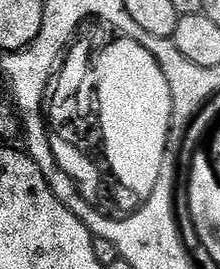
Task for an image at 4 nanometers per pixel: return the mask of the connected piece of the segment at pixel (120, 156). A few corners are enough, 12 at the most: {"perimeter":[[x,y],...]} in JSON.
{"perimeter":[[140,42],[87,60],[105,148],[129,188],[161,168],[171,88]]}

